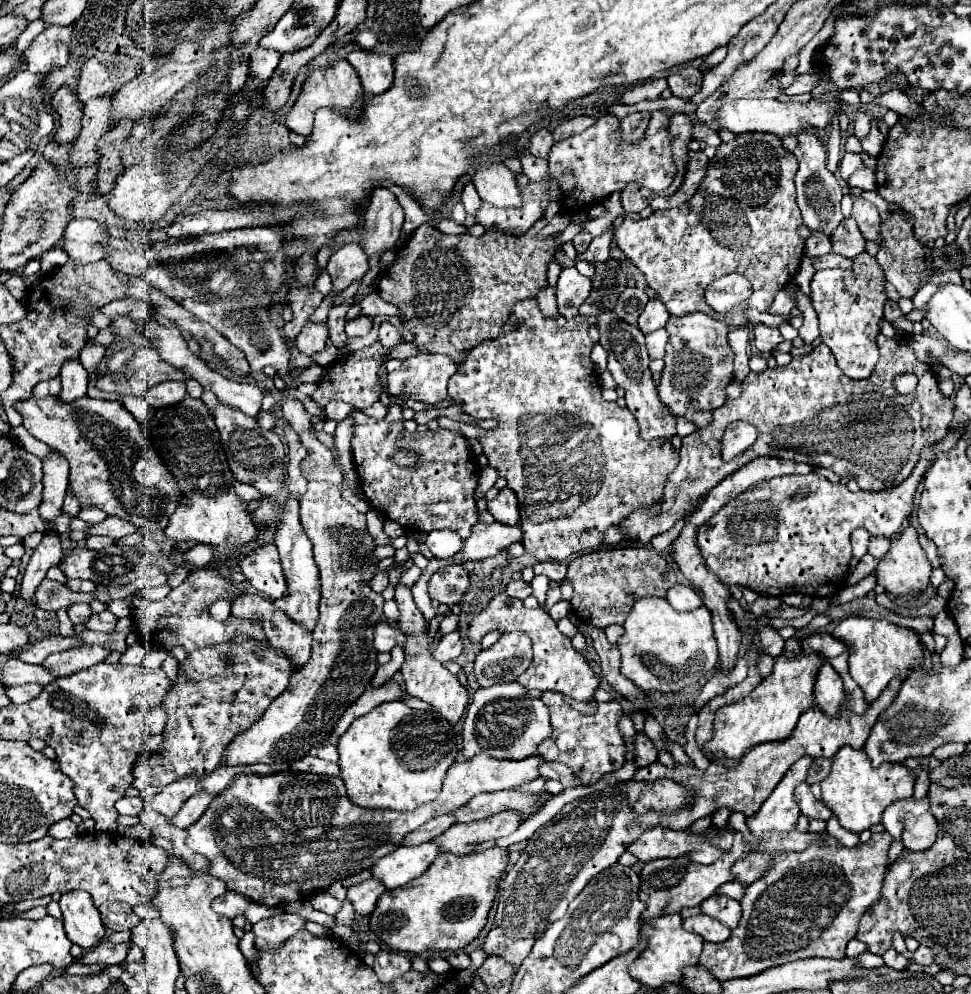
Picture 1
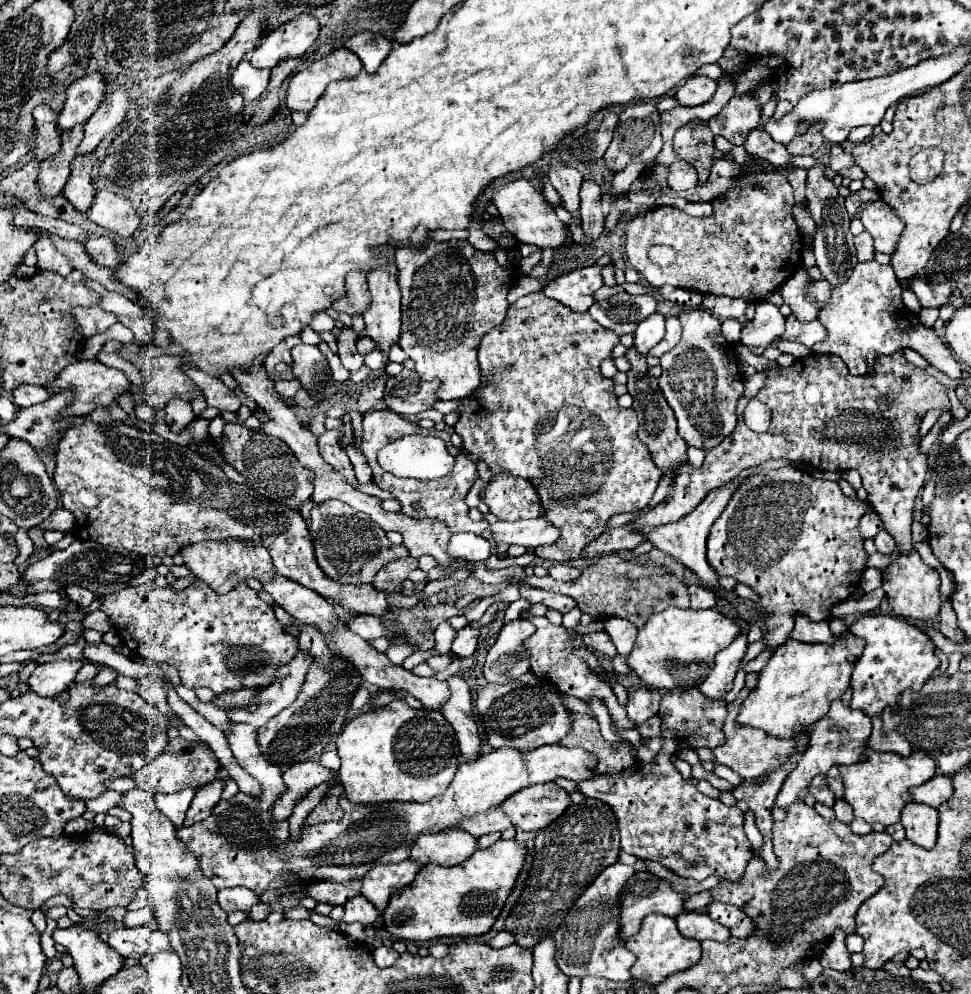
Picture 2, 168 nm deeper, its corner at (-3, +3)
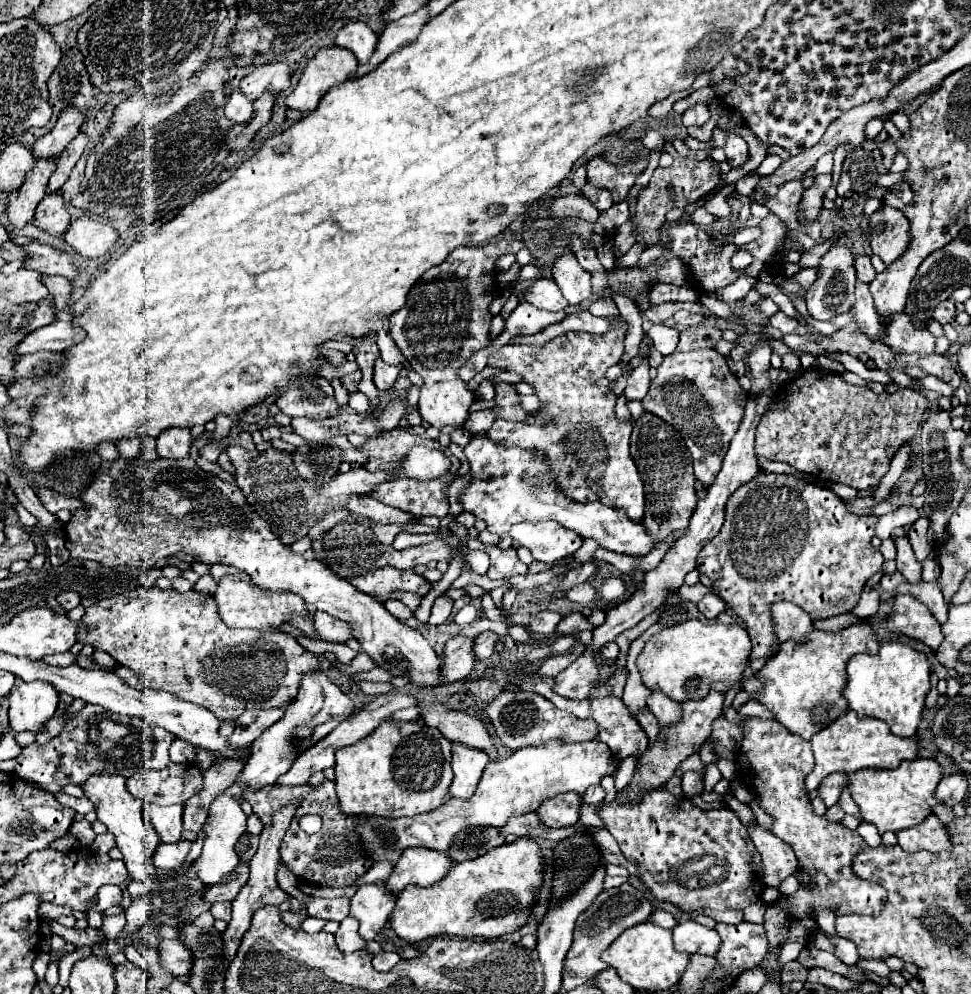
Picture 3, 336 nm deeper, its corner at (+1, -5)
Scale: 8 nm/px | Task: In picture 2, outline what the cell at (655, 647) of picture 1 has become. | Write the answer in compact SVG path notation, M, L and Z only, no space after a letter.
M671 607L655 613L647 621L647 627L639 629L635 647L627 663L651 689L685 691L691 687L699 687L713 671L715 655L721 649L729 647L731 641L741 635L739 629L741 627L733 619L727 619L717 609L693 611Z

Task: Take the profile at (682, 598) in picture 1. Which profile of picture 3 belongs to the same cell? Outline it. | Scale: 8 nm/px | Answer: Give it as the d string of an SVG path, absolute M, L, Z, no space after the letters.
M705 595L699 603L697 603L697 609L703 617L707 619L715 619L723 609L725 609L725 603L717 597L717 595Z

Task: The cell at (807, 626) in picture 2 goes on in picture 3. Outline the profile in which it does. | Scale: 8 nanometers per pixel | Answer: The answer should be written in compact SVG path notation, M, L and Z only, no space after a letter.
M785 601L775 603L771 611L773 611L775 635L781 643L789 639L805 643L807 637L815 631L811 617L807 617L807 613L803 613L795 603L785 603Z

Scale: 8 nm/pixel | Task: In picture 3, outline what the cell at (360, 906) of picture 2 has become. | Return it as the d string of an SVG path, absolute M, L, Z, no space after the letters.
M351 915L341 921L339 931L335 933L335 939L337 939L337 945L341 951L353 953L353 951L361 951L365 947L365 941L359 937L357 927L359 927L359 921L351 919Z

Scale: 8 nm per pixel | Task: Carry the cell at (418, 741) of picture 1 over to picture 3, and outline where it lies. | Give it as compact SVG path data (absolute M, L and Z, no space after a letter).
M385 721L367 739L335 753L335 785L345 815L413 817L437 809L453 781L451 741L439 729L413 721Z

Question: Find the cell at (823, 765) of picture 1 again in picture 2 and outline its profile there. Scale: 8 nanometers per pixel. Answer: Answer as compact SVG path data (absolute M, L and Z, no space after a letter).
M831 767L831 771L827 771L827 785L839 799L843 799L843 789L845 787L843 787L843 781L841 781L841 775L839 775L837 767Z

